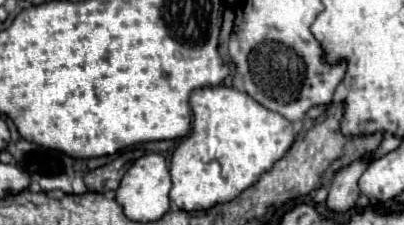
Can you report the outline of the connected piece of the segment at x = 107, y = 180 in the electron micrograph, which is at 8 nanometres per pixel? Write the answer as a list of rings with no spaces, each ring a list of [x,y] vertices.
[[[128,151],[128,153],[122,153],[118,159],[114,159],[112,163],[100,167],[100,169],[94,169],[90,171],[86,177],[84,177],[84,183],[90,191],[96,191],[96,193],[106,193],[106,191],[116,191],[128,165],[140,157],[142,151]]]

